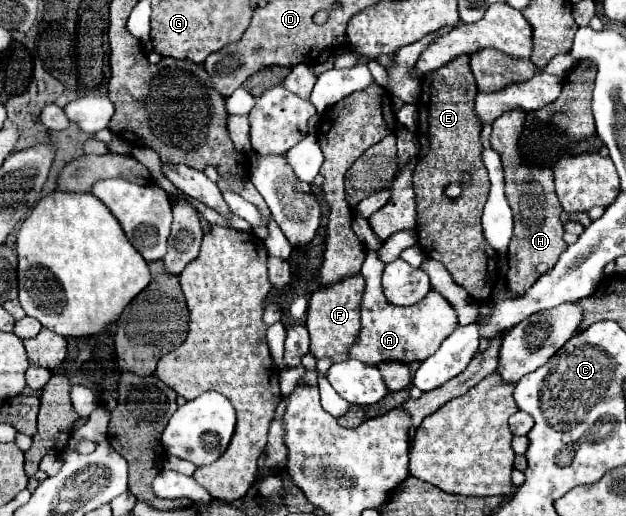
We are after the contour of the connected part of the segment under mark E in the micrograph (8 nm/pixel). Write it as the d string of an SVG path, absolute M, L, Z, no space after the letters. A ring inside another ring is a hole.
M460 55L456 59L452 59L448 65L424 75L420 79L420 99L416 103L418 107L418 141L420 141L420 155L418 155L418 165L414 171L414 193L416 193L416 203L418 203L418 243L424 251L426 257L432 257L436 261L440 261L448 273L452 275L452 279L464 287L468 291L468 295L476 301L490 301L492 297L492 289L498 281L498 273L496 273L496 251L486 243L484 235L482 235L482 227L480 227L480 215L484 209L484 203L488 199L488 191L490 191L490 181L488 181L488 173L486 167L482 163L482 143L480 143L480 121L474 113L474 95L478 93L476 89L476 81L474 75L470 71L468 65L468 55ZM468 171L472 181L470 185L462 185L460 175ZM452 183L460 183L462 185L462 195L456 199L450 199L444 195L446 187Z

